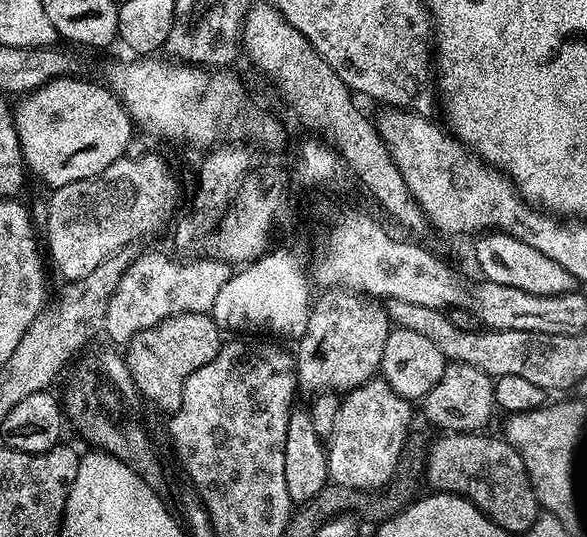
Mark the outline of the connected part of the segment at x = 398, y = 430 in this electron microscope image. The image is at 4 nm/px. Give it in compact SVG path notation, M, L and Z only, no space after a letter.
M380 377L369 378L353 390L344 392L339 413L335 413L335 425L331 425L327 436L330 480L334 483L345 483L349 487L363 491L384 487L396 473L406 436L411 431L409 407L411 407L410 400L395 393L395 389L391 389L391 385L387 385L387 381Z

